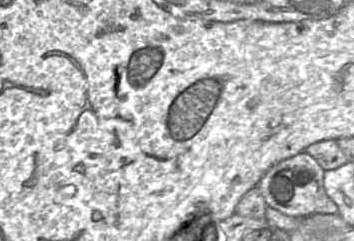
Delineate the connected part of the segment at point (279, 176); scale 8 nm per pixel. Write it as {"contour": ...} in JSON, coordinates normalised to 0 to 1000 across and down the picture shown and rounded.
{"contour":[[[862,627],[766,689],[729,759],[754,855],[819,900],[862,905],[887,888],[952,888],[949,846],[915,788],[918,705]]]}

